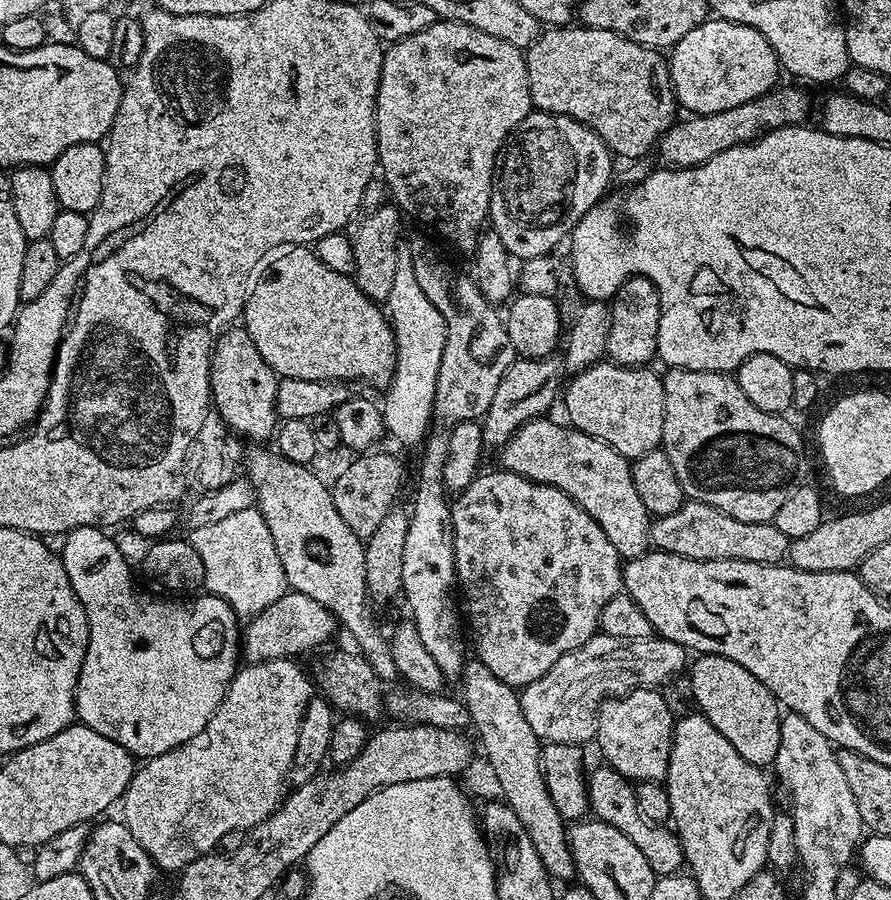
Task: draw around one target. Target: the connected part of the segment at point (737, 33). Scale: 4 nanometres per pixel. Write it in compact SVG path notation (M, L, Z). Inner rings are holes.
M709 18L703 20L698 26L694 26L694 30L690 30L690 34L686 34L686 38L682 38L670 50L670 55L667 57L668 73L672 79L672 93L676 96L676 103L681 109L685 108L685 113L705 116L706 114L718 114L718 110L730 110L734 106L742 106L742 102L750 102L754 98L758 98L762 94L771 92L777 87L776 72L781 71L780 62L776 59L774 50L770 46L770 42L766 42L766 38L762 38L762 34L758 34L758 30L754 30L745 24L735 24L729 20L721 20L719 18Z

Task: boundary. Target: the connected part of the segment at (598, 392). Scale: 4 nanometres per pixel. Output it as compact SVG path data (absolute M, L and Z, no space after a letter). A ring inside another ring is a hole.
M601 362L585 372L575 373L562 392L562 404L568 411L567 423L579 432L606 442L629 462L642 454L655 452L662 444L662 422L666 402L661 373L648 366L629 366Z

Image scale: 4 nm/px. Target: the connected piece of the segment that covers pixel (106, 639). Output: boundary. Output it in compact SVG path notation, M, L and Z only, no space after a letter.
M82 526L81 528L75 528L74 531L63 537L64 552L62 551L62 559L66 570L66 578L70 578L70 586L74 586L74 594L78 594L78 602L82 602L88 619L88 649L76 687L76 714L79 723L85 724L90 730L98 730L98 734L118 742L118 746L122 746L127 752L131 752L133 757L151 758L158 754L166 754L186 742L190 742L190 738L197 736L206 726L206 722L210 722L214 710L218 710L230 682L238 671L236 659L239 661L242 656L242 624L239 624L241 621L238 619L235 610L218 596L200 594L195 598L185 599L188 601L183 604L180 601L183 599L180 598L155 600L154 597L139 592L136 589L135 582L132 581L132 572L128 569L127 558L120 553L119 546L108 535L109 533L105 529Z

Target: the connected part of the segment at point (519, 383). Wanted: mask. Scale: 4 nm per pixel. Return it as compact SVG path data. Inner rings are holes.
M555 355L543 356L541 360L526 360L517 358L502 374L494 398L491 399L490 408L482 417L480 442L485 449L499 450L522 425L531 420L541 419L544 412L552 403L557 403L562 392L562 364Z

